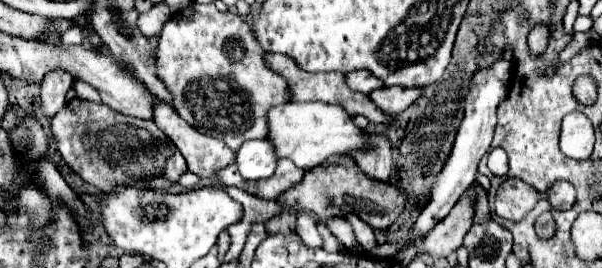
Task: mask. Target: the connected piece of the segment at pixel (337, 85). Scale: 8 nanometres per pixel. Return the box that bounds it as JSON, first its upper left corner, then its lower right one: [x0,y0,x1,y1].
[265,54,393,124]

